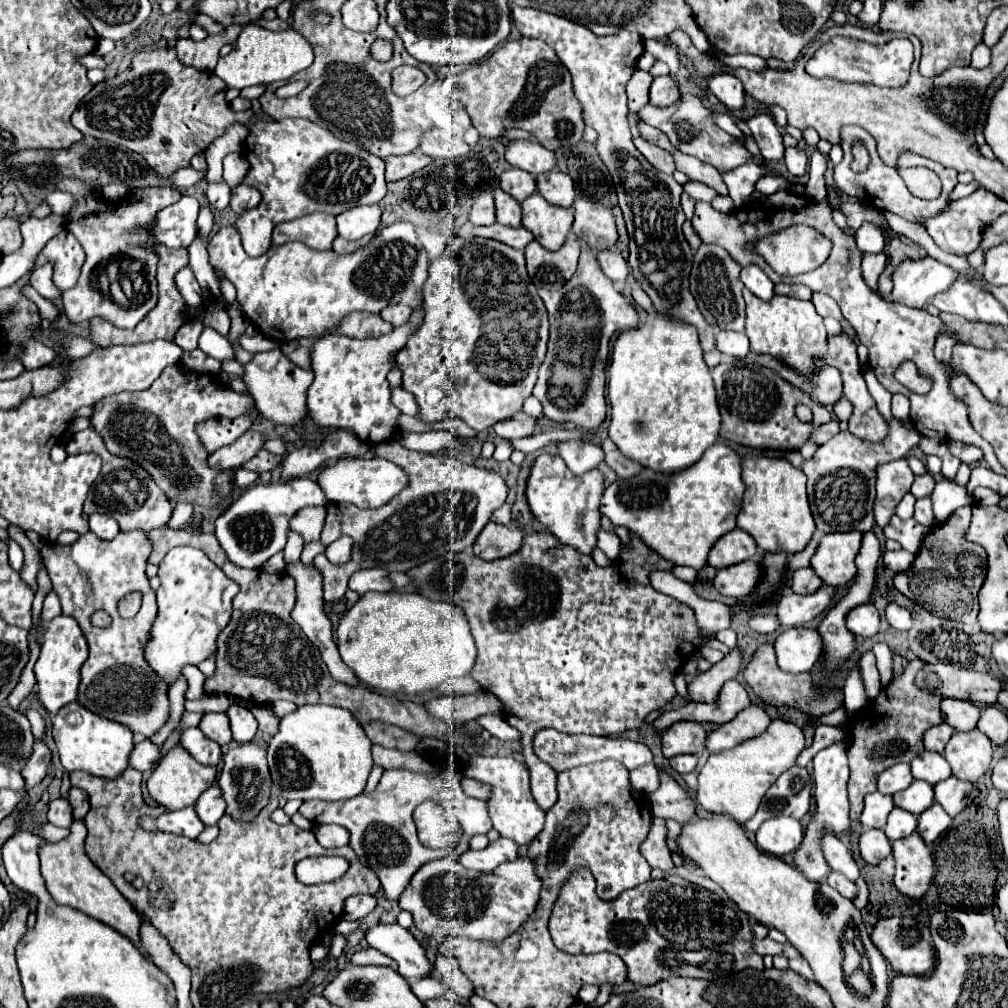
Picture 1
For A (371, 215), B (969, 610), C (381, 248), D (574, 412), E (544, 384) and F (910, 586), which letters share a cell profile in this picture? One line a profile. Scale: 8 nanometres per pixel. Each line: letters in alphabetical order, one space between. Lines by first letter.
A
B F
C
D E

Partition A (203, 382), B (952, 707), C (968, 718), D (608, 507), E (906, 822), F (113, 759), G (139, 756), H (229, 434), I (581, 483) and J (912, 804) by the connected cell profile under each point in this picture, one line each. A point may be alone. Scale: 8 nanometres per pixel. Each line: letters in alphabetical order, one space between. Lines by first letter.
A
B C
D
E
F
G
H
I
J

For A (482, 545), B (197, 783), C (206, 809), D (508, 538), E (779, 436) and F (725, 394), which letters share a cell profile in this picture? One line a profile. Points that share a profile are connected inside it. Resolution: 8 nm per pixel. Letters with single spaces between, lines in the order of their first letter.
A D
B
C
E F

